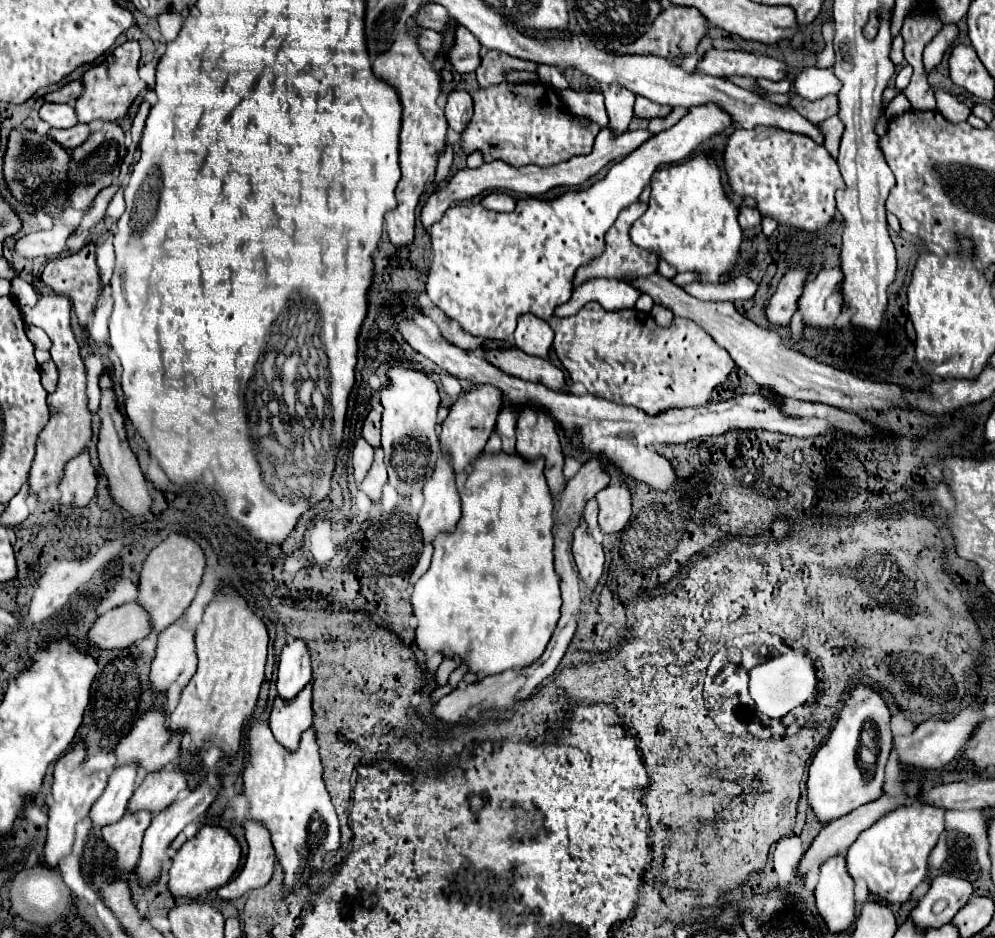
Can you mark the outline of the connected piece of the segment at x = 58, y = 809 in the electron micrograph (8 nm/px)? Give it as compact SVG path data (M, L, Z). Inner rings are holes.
M78 743L74 745L74 749L70 749L66 755L62 755L60 761L56 761L54 765L54 785L52 785L52 795L54 795L54 805L48 811L48 837L44 843L44 863L48 863L48 867L58 867L58 863L72 853L74 841L76 841L76 825L90 813L92 805L96 803L96 799L102 795L106 783L108 783L108 775L104 771L86 775L82 769L84 763L84 745Z

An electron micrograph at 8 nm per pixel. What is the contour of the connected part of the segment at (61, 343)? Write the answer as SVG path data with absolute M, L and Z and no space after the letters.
M42 295L36 303L36 307L22 307L22 317L26 323L32 323L36 327L42 327L48 337L52 339L52 361L58 369L58 387L54 393L48 395L48 409L50 409L50 421L42 429L38 443L36 443L36 457L30 469L30 493L36 495L38 491L46 489L48 485L58 485L64 467L68 459L74 459L82 451L88 449L88 443L92 439L90 431L90 411L88 411L88 399L86 399L86 373L84 373L84 361L80 357L80 347L74 339L72 327L70 327L70 301L64 295Z

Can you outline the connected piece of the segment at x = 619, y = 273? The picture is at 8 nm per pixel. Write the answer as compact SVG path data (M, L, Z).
M636 201L632 205L628 205L626 209L620 211L618 219L614 221L614 225L608 229L606 233L606 251L596 257L594 261L590 261L588 265L580 267L580 271L576 271L574 275L574 287L580 287L584 281L588 279L596 279L596 277L606 277L606 279L622 279L622 281L632 281L632 279L638 279L638 277L648 277L652 273L656 273L656 267L658 267L658 255L654 255L652 251L644 251L642 247L636 247L628 235L632 223L648 209L646 203L642 201Z

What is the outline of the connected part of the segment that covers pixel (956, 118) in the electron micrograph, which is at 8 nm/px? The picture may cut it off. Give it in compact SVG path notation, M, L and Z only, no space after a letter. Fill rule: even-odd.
M936 91L936 101L938 101L938 111L950 121L950 123L962 123L968 119L970 109L962 105L958 99L944 91Z

